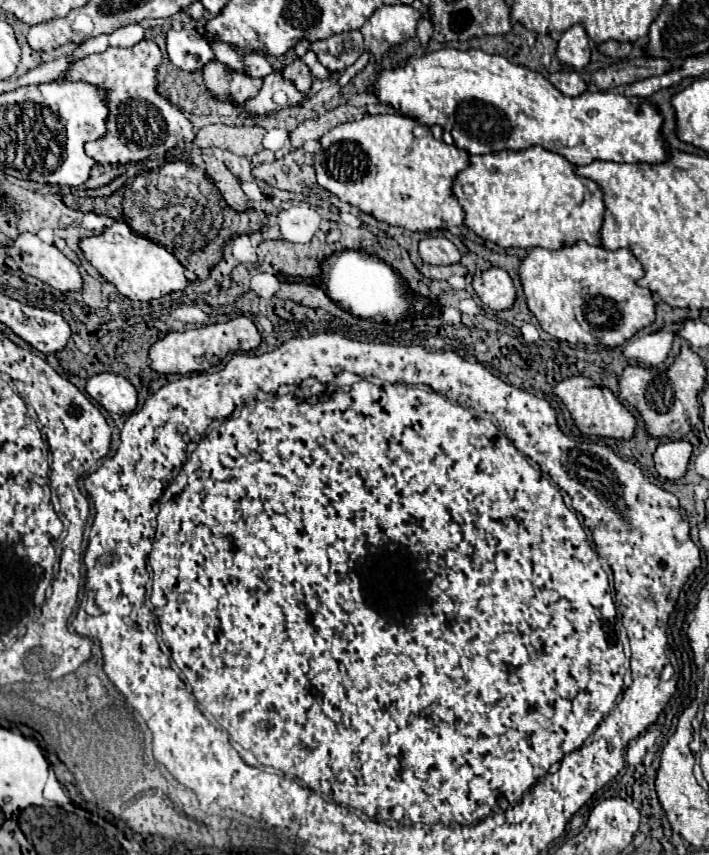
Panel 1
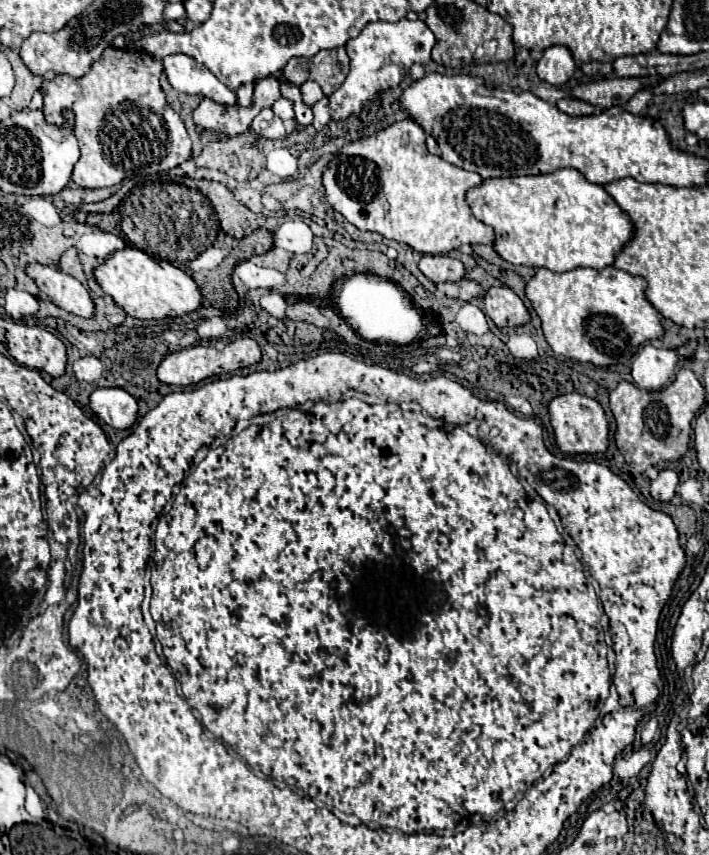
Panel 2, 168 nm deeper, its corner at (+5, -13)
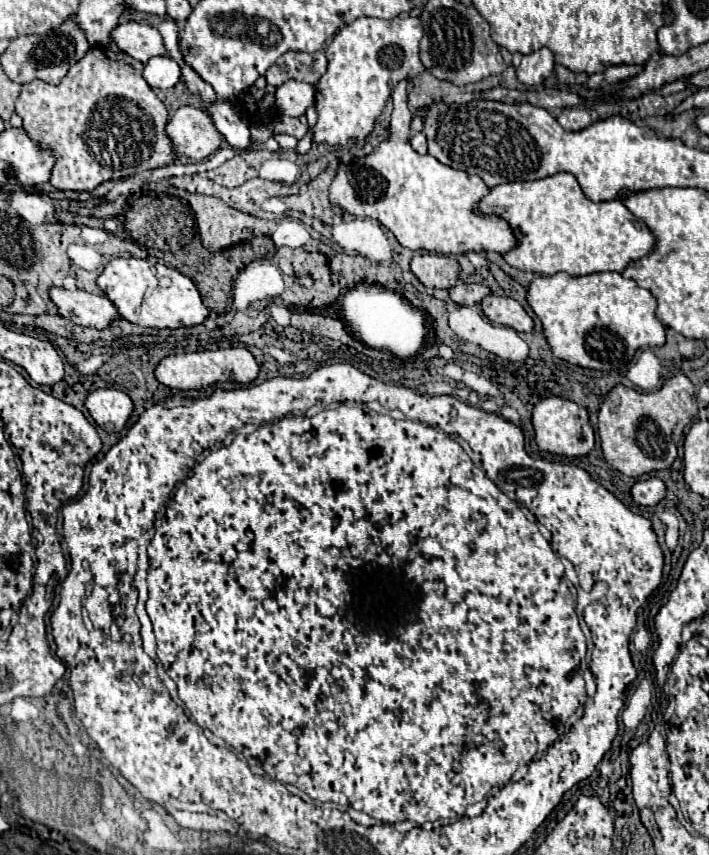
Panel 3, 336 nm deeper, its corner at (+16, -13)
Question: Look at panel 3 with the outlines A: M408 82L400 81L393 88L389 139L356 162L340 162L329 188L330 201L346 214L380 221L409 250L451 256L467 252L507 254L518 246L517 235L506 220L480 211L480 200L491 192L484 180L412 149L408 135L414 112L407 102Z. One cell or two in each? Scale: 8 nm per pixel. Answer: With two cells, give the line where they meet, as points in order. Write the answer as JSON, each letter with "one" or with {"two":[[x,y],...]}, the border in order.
{"A":"one"}

